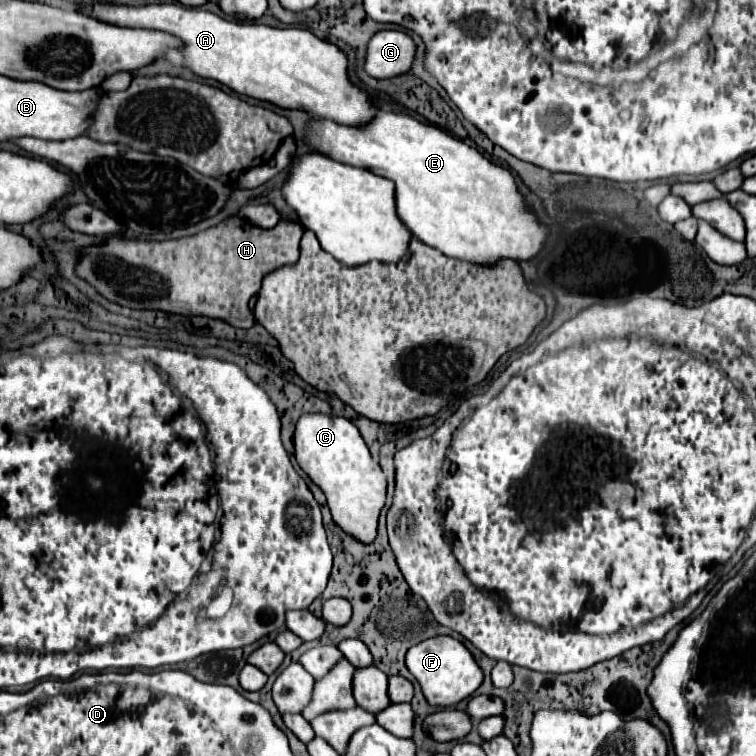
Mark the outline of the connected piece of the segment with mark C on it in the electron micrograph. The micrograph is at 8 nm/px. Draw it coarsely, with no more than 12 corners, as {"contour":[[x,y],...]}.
{"contour":[[344,416],[296,424],[300,468],[334,522],[372,542],[386,476]]}

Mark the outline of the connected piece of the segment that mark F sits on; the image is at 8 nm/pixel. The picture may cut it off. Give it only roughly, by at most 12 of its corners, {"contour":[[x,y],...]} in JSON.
{"contour":[[450,636],[414,644],[406,666],[428,704],[452,706],[482,684]]}

